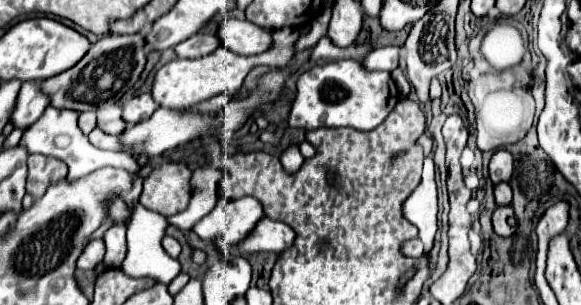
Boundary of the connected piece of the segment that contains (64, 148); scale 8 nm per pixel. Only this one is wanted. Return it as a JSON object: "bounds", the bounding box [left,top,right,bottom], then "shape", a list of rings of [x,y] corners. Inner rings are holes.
{"bounds":[19,107,143,209],"shape":[[[47,107],[45,113],[23,133],[19,145],[25,147],[29,153],[39,153],[39,155],[57,157],[57,159],[65,161],[67,167],[69,167],[69,175],[67,175],[69,181],[81,179],[83,175],[89,175],[89,173],[93,173],[95,169],[102,168],[103,166],[125,167],[125,169],[129,169],[134,178],[133,189],[123,196],[127,208],[133,209],[133,203],[140,197],[143,189],[143,180],[136,179],[140,178],[137,176],[137,169],[139,169],[139,167],[133,163],[133,159],[129,159],[129,157],[125,157],[125,155],[117,155],[117,153],[113,153],[113,151],[103,151],[103,149],[93,147],[93,145],[87,141],[87,136],[79,131],[79,127],[77,127],[77,113],[75,113],[75,111],[59,111],[59,109]]]}

